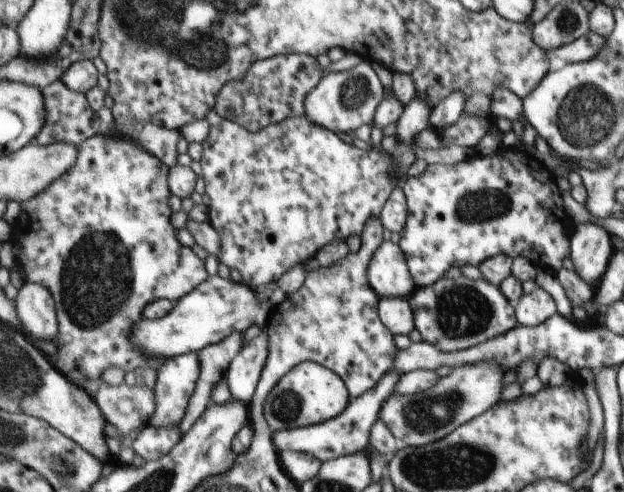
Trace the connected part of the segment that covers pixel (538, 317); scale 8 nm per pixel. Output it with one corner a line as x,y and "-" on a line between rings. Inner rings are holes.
540,286
531,293
523,293
515,309
518,325
522,326
536,327
556,313
552,297
548,299
548,293

